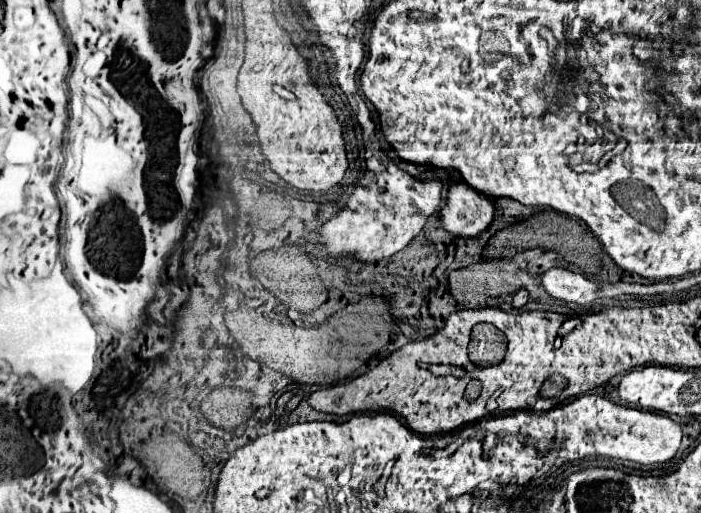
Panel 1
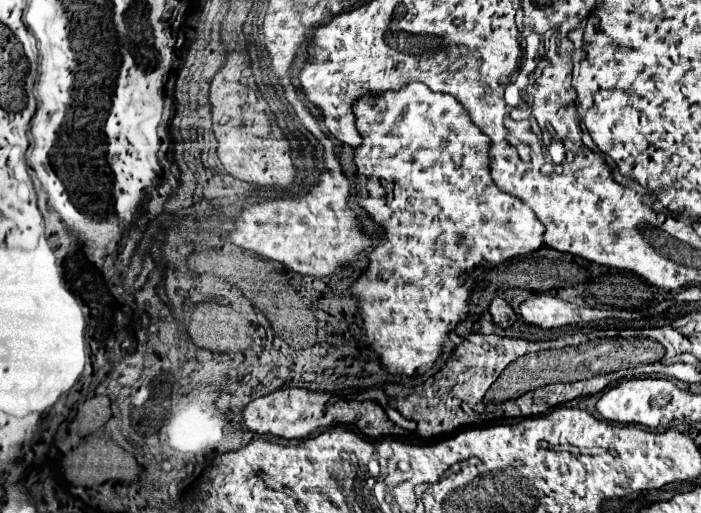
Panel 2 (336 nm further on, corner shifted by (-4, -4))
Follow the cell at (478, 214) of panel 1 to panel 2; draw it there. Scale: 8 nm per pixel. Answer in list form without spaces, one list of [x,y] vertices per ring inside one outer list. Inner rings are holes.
[[[408,82],[400,90],[388,90],[388,92],[376,94],[374,98],[370,94],[362,96],[352,106],[352,114],[354,114],[354,120],[356,120],[356,128],[358,128],[360,136],[362,136],[362,144],[354,150],[356,172],[364,174],[368,178],[368,184],[366,184],[368,198],[355,200],[355,205],[362,210],[366,210],[370,220],[382,228],[382,232],[378,236],[378,242],[368,252],[368,266],[362,270],[360,278],[350,284],[350,296],[358,302],[358,316],[362,318],[362,330],[364,330],[362,342],[366,344],[366,348],[376,352],[378,362],[382,364],[382,368],[388,374],[406,376],[406,378],[422,376],[426,370],[432,368],[432,364],[442,354],[442,346],[444,346],[446,336],[468,314],[468,306],[470,306],[470,298],[472,298],[474,288],[468,286],[466,282],[460,282],[462,272],[472,272],[482,262],[500,264],[500,262],[506,262],[506,260],[510,260],[514,256],[522,256],[522,254],[530,254],[530,252],[538,250],[542,246],[544,226],[532,214],[524,214],[524,210],[520,210],[520,200],[518,198],[506,194],[504,190],[500,190],[496,186],[496,182],[490,176],[490,162],[492,162],[490,160],[490,138],[480,128],[476,128],[472,124],[468,112],[464,110],[464,106],[454,96],[432,92],[428,86],[424,86],[420,82]]]

